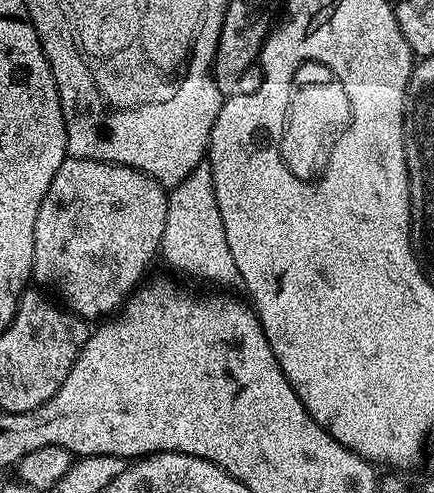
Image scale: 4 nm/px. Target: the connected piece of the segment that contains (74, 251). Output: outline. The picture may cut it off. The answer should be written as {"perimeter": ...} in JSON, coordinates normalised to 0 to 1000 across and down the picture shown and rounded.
{"perimeter":[[[154,316],[152,327],[138,331],[138,347],[129,347],[129,355],[120,363],[120,379],[111,379],[111,396],[101,396],[101,404],[92,412],[92,428],[83,428],[76,568],[81,572],[88,568],[90,574],[85,572],[85,576],[90,580],[108,578],[108,582],[97,582],[113,588],[150,625],[159,627],[177,643],[191,647],[210,647],[207,643],[226,643],[224,647],[251,645],[288,613],[290,604],[309,592],[320,572],[339,560],[334,554],[336,544],[346,538],[346,527],[366,519],[373,501],[373,479],[378,477],[378,452],[387,444],[385,398],[385,385],[366,367],[350,365],[339,351],[325,351],[318,343],[306,343],[293,335],[263,335],[253,327],[214,327],[191,318]]]}

